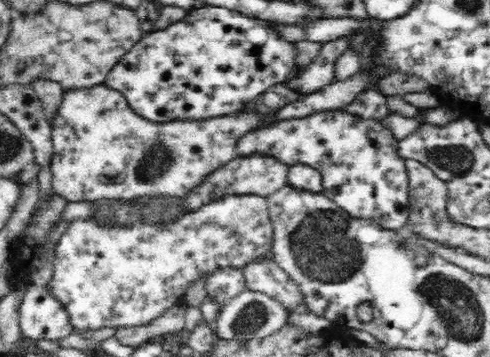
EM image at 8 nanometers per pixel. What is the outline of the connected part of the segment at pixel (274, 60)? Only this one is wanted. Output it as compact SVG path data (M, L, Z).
M209 4L202 9L189 9L182 18L170 23L162 30L146 32L136 45L122 56L120 62L110 70L106 82L116 90L125 93L126 99L130 101L134 111L137 111L138 114L145 118L153 119L155 122L168 122L169 119L174 118L212 118L212 116L238 111L248 102L265 93L270 86L284 83L299 69L299 52L301 52L301 49L298 42L286 39L282 35L282 31L273 22L244 15L240 11L232 10L229 7Z

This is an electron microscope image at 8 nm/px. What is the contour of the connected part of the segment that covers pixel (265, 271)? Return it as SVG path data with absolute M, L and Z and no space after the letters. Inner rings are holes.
M272 258L246 266L243 273L248 289L272 297L289 315L308 310L304 291L300 289L300 285Z

